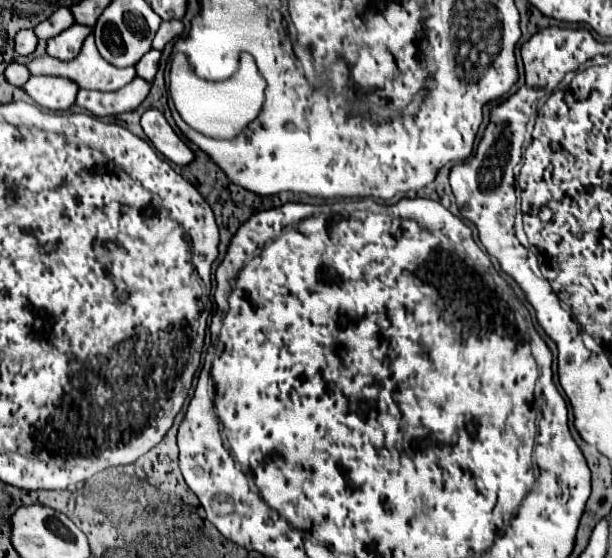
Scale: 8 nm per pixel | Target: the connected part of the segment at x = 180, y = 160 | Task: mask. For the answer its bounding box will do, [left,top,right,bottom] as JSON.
[142,109,194,167]

